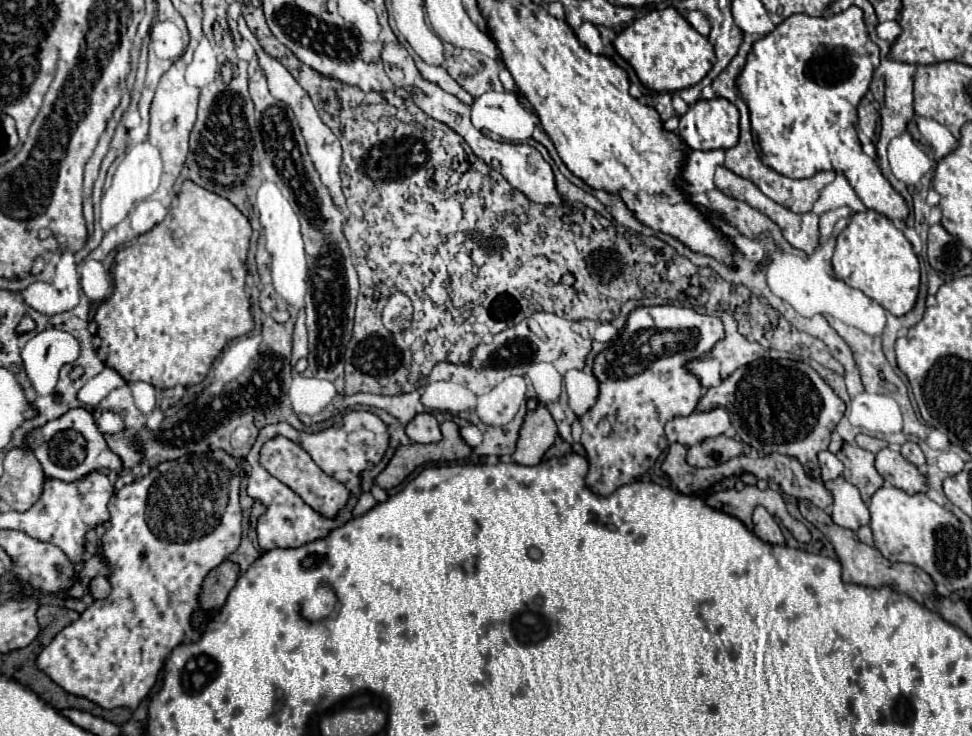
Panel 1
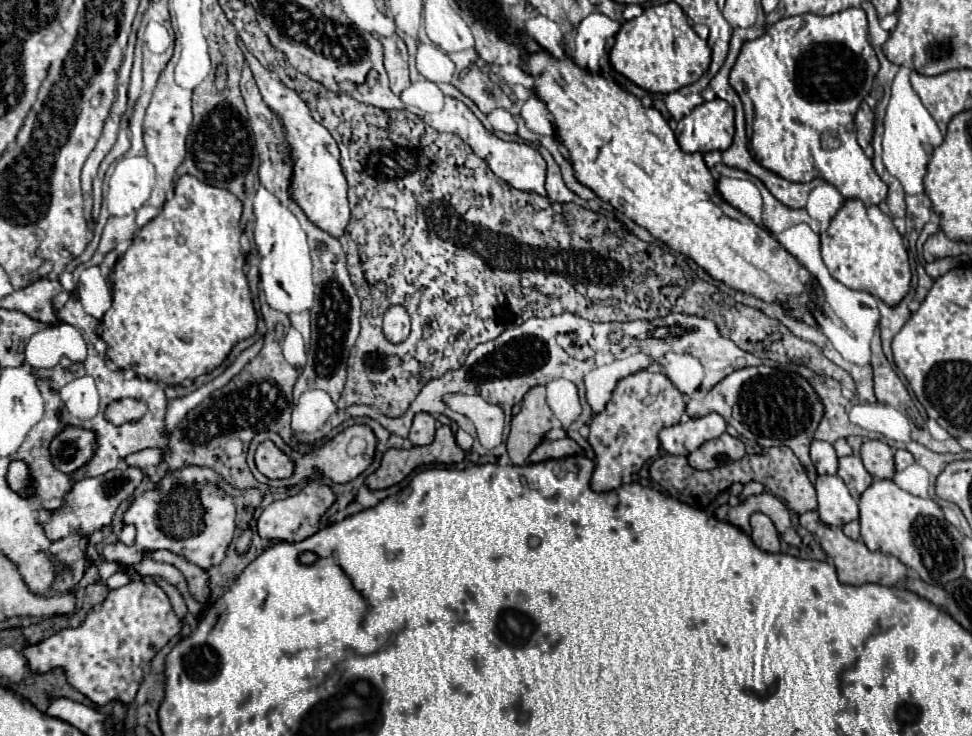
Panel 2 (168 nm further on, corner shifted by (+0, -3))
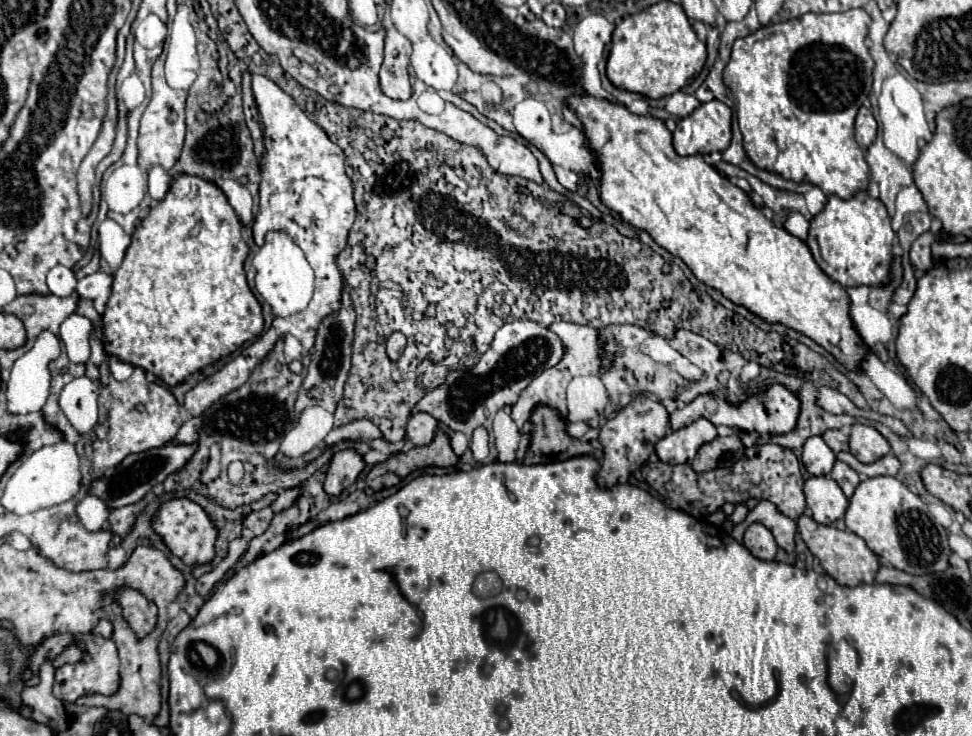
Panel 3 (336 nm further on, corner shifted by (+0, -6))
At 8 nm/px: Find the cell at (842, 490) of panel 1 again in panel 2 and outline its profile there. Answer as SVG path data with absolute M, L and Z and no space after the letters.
M818 476L814 486L818 492L818 514L824 524L844 526L858 520L858 502L850 496L840 476Z

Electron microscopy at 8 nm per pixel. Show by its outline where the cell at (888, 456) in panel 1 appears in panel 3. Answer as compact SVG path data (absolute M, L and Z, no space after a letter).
M854 423L848 439L850 439L850 453L862 463L874 463L886 453L890 453L888 441L874 427Z

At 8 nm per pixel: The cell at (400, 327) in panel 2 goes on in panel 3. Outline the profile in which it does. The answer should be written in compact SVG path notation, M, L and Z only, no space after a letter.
M392 333L392 335L388 337L386 345L388 345L386 349L388 349L390 361L398 361L400 355L402 355L402 351L404 351L404 347L406 347L406 337L404 337L402 333Z

